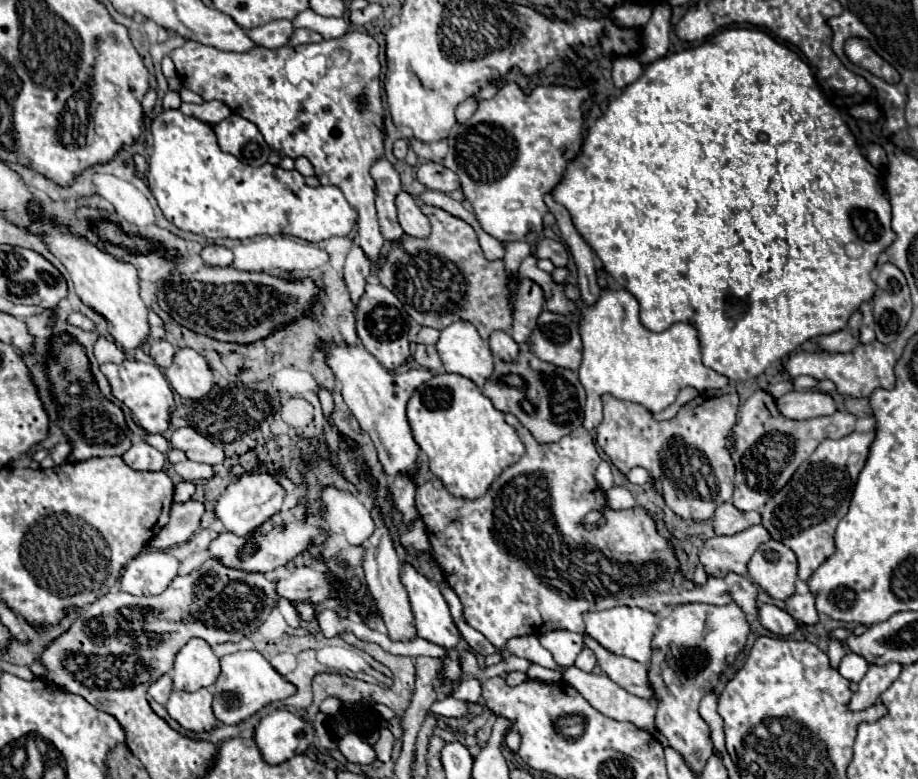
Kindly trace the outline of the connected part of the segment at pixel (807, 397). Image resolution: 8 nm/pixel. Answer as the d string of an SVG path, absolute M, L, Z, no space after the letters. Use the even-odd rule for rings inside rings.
M791 390L785 396L777 398L777 408L781 410L785 418L809 420L809 418L821 418L821 416L835 414L839 410L839 404L833 400L831 394Z

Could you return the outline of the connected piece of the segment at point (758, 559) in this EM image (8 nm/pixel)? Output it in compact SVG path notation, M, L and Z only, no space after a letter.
M769 540L757 548L749 564L751 580L771 598L785 600L795 592L797 558L791 548L777 540Z

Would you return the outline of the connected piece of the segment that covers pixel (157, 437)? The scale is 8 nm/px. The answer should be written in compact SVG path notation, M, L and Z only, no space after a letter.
M146 434L144 440L161 453L165 454L170 449L169 441L160 434Z

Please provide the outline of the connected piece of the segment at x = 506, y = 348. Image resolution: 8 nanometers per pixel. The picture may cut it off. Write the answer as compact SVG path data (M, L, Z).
M501 330L493 332L489 338L489 346L491 346L491 352L497 360L517 362L519 346L517 346L517 342L513 342L513 338L507 332L501 332Z

